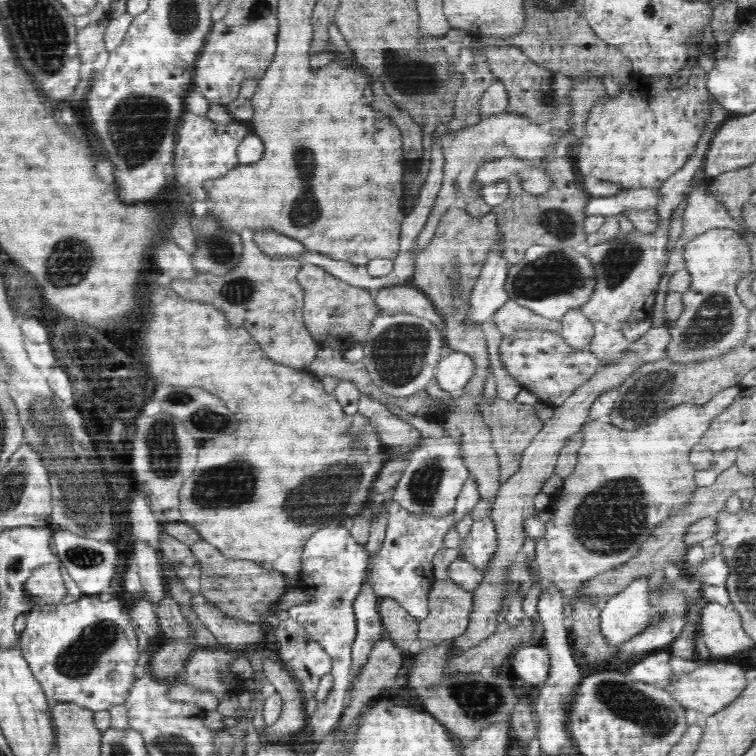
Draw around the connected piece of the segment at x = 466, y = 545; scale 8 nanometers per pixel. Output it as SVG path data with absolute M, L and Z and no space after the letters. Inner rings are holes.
M492 517L475 520L470 527L470 532L460 538L459 552L461 557L468 561L478 571L484 574L489 570L489 565L498 550L498 537Z

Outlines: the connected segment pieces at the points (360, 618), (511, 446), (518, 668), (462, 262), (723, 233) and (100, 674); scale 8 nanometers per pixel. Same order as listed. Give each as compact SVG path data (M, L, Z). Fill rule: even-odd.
M362 583L360 594L352 606L356 617L356 638L352 644L351 681L368 660L374 644L386 635L378 610L380 598L375 595L370 583Z
M482 396L482 400L478 402L478 411L482 413L484 422L490 428L492 444L499 458L499 479L505 483L519 469L523 452L542 431L544 423L537 418L532 405L518 403L516 399L502 400L496 397L492 402L488 402Z
M532 642L518 646L512 658L514 676L524 678L528 684L539 688L547 678L550 668L546 647Z
M454 206L441 216L434 238L416 255L412 285L428 296L443 318L456 314L456 304L464 304L466 300L470 300L488 251L492 245L502 243L497 234L497 218L493 211L481 218L474 218L464 207L461 209ZM454 272L460 272L459 283L454 283ZM458 287L461 288L460 291Z
M713 228L685 244L685 268L691 276L690 288L683 294L684 311L674 327L668 328L671 338L664 358L677 364L698 364L732 352L748 338L751 310L738 297L738 281L750 273L751 248L734 229Z
M83 595L68 604L43 604L37 601L25 617L27 623L19 636L19 646L46 698L54 698L59 703L74 702L93 711L125 704L130 687L137 679L134 668L139 653L136 629L132 627L131 616L120 600L112 598L103 602L97 595Z

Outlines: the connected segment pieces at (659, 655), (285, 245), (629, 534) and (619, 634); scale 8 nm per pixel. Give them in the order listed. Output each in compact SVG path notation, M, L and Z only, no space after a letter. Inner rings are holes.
M666 650L646 654L634 662L630 662L630 668L626 672L634 681L666 689L673 677L672 668L668 663L670 657L671 653Z
M258 231L253 233L253 239L270 257L290 257L301 262L299 258L306 252L301 242L276 231Z
M741 385L725 388L702 406L680 403L657 417L654 423L632 432L599 421L582 426L582 446L576 454L576 466L563 480L559 499L553 500L546 508L552 516L545 524L545 533L535 542L541 592L553 586L565 594L574 595L593 576L616 570L638 554L651 532L677 513L698 488L694 480L696 470L689 461L690 451L699 443L714 418L734 402L741 389Z
M644 576L632 581L603 606L599 617L607 644L621 646L657 621L657 612L649 603L648 579Z

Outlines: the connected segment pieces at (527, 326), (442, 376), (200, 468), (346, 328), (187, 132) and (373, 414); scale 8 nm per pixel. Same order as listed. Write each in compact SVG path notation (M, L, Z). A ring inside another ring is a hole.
M511 299L502 308L496 310L492 320L498 326L502 336L516 334L520 330L527 330L527 332L528 330L548 330L555 334L562 334L562 322L543 318Z
M453 351L443 356L435 371L435 380L442 389L451 394L459 393L474 374L474 361L468 354Z
M150 284L148 286L148 308L150 308L150 318L148 318L148 330L146 330L146 336L144 336L144 344L146 344L144 356L148 360L148 368L154 374L154 378L160 380L160 382L172 384L172 386L200 386L200 388L216 394L228 406L228 410L234 412L238 422L242 422L240 430L236 430L236 434L212 438L212 440L200 444L195 468L196 472L192 474L192 478L187 478L184 481L179 492L180 502L178 508L182 516L181 520L187 522L194 530L197 530L202 539L218 548L224 554L224 557L228 559L252 560L266 570L276 570L284 576L298 579L302 572L301 556L310 535L332 522L336 521L339 524L344 518L354 518L364 507L369 505L368 494L370 494L370 487L373 486L374 479L378 476L379 469L376 470L376 467L374 467L374 470L368 470L368 464L372 464L372 460L376 456L363 452L363 448L360 448L362 454L358 454L358 450L356 452L352 450L352 438L348 438L348 420L350 418L346 418L346 422L344 422L342 405L334 394L326 392L321 380L308 374L305 370L296 372L294 368L288 368L288 366L272 362L260 350L261 346L253 339L248 330L235 328L228 324L226 314L222 310L218 310L218 308L204 302L192 302L192 300L184 302L170 288L164 288L164 286L158 286L158 284ZM218 470L222 472L222 480L212 480L212 478L210 480L194 480L196 476L212 474L212 472L218 472ZM298 486L300 486L300 494L292 494Z
M312 264L301 265L297 281L304 291L303 324L320 349L332 348L346 352L356 343L365 342L374 318L380 314L370 291L345 283Z
M186 110L177 130L177 141L172 152L175 179L185 187L187 194L193 200L206 200L208 193L204 189L204 182L224 176L239 164L237 157L238 145L250 133L252 132L249 124L240 122L214 123L207 116L198 116Z
M361 394L358 408L359 412L369 419L385 450L392 448L394 452L396 448L398 454L406 457L406 452L413 450L414 444L418 444L422 438L416 428L390 412L387 405L378 399Z

